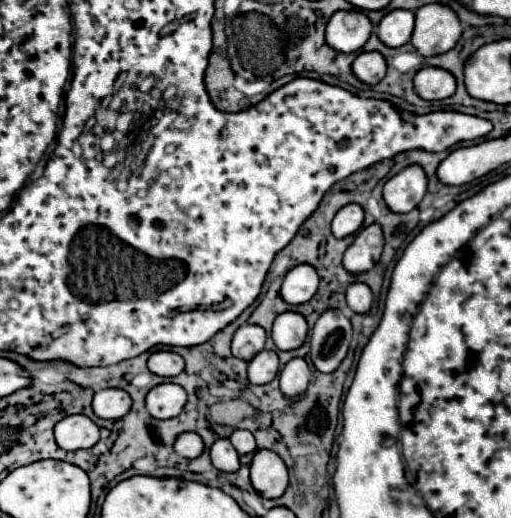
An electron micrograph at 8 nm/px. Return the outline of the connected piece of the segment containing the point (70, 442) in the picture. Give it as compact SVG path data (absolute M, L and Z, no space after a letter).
M84 414L66 416L54 426L54 436L64 450L92 448L100 440L100 428Z

